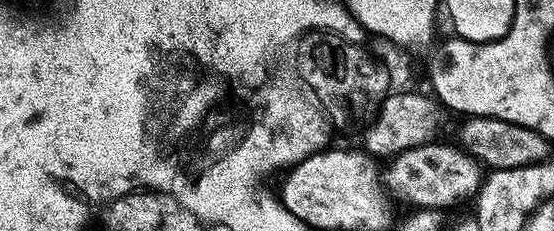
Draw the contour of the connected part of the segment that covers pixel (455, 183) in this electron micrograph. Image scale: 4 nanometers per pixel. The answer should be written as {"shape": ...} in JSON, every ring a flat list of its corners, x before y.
{"shape":[[427,143,418,145,414,149,409,149,403,153,399,153,397,157,389,162,390,165,384,169,384,189,387,194,390,193,398,201,403,201,407,207,417,209,441,209,449,210,449,205,454,205,457,201,464,197,473,198,477,194,483,180,484,173,477,161,473,157,463,153,461,148,448,145,434,145,435,143]]}

